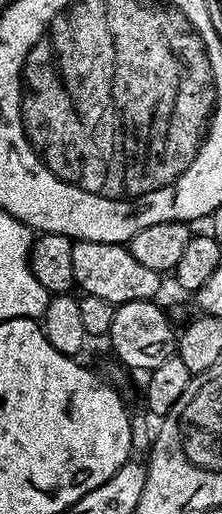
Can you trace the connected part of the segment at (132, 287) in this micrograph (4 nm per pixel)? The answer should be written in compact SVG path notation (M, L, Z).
M77 240L73 243L72 249L75 287L81 288L81 293L94 298L106 298L106 302L115 305L139 300L156 300L159 297L161 273L142 266L142 262L134 259L134 254L130 254L125 245Z

